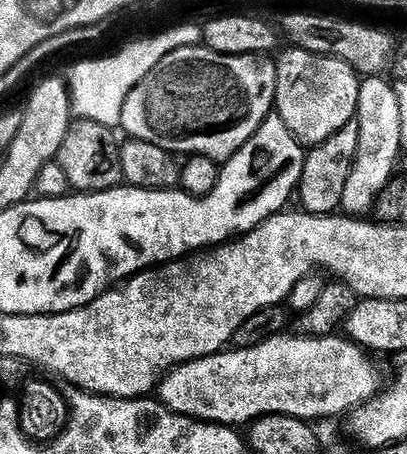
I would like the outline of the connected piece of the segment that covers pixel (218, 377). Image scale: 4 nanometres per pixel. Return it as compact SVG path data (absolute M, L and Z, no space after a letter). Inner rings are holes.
M300 335L272 337L258 345L229 347L209 357L200 357L170 369L159 382L159 400L172 413L209 421L212 425L245 427L258 417L287 415L301 421L318 423L324 417L344 418L360 405L366 405L382 392L381 373L372 356L361 346L341 335L302 337Z

